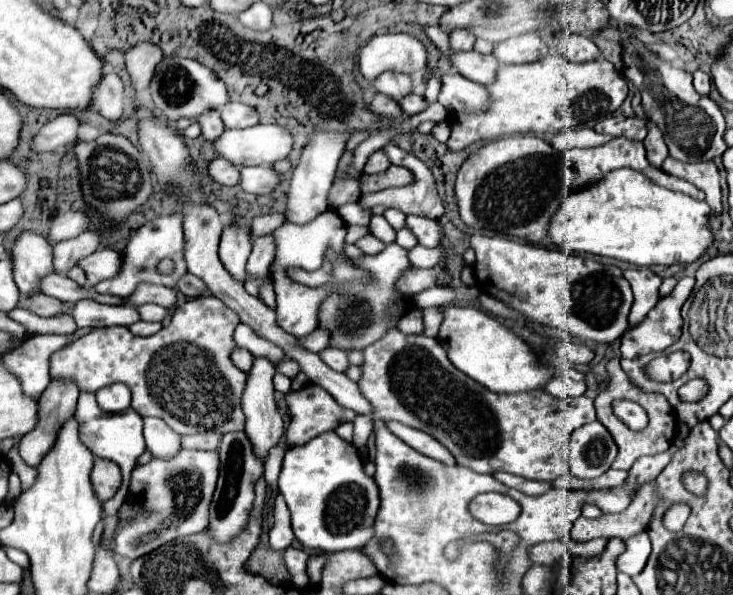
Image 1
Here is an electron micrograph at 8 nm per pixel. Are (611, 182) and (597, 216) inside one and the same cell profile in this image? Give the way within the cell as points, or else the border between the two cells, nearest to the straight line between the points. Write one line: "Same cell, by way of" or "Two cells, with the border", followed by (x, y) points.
Same cell, by way of (618, 201)

